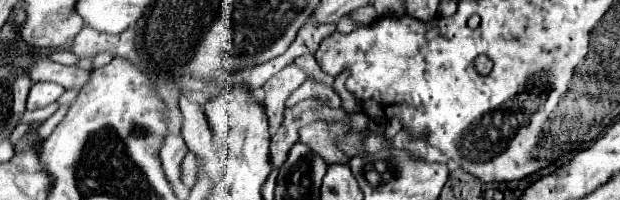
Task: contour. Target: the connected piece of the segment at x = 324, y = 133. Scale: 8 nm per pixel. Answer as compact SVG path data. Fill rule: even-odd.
M343 121L343 123L311 123L307 127L301 129L301 141L311 147L313 151L317 151L317 155L325 157L325 161L329 165L333 163L347 163L349 157L343 155L337 145L335 145L335 139L343 133L347 133L349 129L349 121Z

